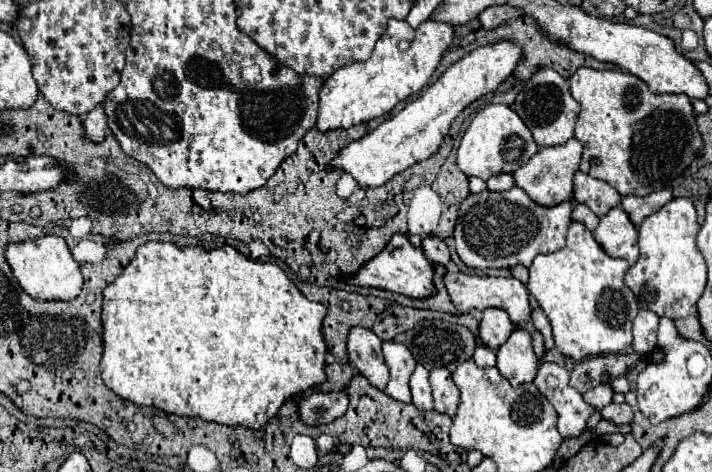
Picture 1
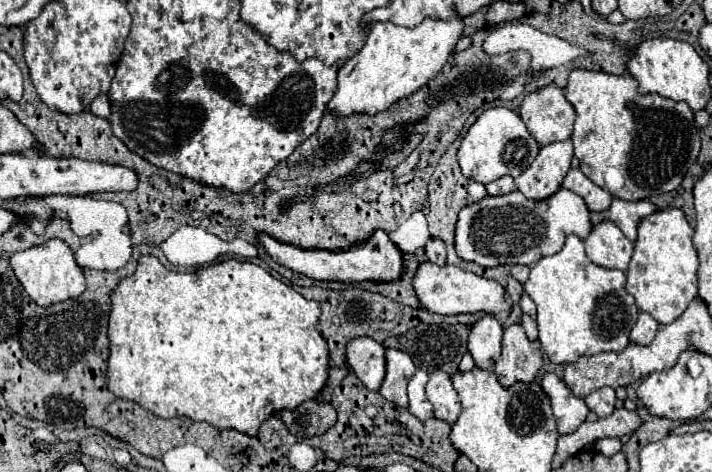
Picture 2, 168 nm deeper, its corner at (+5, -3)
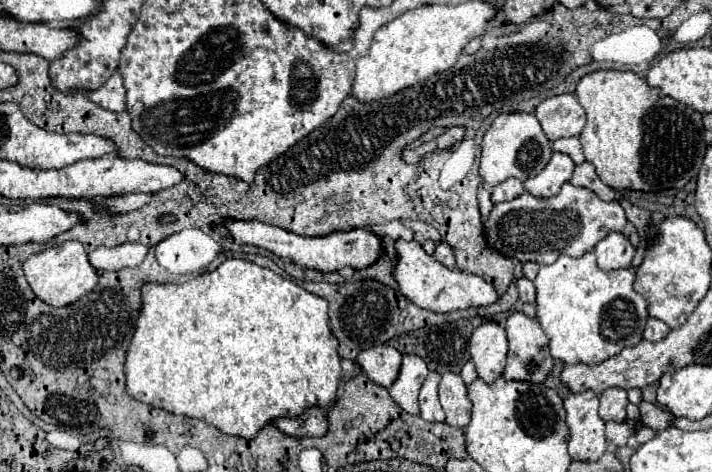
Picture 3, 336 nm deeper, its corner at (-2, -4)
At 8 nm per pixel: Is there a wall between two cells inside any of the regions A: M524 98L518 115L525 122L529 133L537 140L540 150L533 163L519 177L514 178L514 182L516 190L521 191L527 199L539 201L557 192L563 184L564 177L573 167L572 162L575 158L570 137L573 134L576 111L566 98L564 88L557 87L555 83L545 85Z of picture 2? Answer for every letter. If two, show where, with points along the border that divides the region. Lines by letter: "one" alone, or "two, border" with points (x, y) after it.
A: two, border (569, 140), (556, 140), (540, 148)

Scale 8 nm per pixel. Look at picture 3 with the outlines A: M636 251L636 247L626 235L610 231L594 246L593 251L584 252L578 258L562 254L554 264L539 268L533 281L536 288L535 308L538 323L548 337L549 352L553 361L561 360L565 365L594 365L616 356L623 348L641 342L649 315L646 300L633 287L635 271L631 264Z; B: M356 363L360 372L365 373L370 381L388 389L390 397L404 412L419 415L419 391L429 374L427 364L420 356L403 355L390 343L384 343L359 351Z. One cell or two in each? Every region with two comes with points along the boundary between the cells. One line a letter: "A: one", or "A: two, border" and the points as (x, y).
A: two, border (593, 250), (596, 264), (601, 269), (631, 269)
B: two, border (403, 355), (395, 380), (389, 386), (389, 389)

